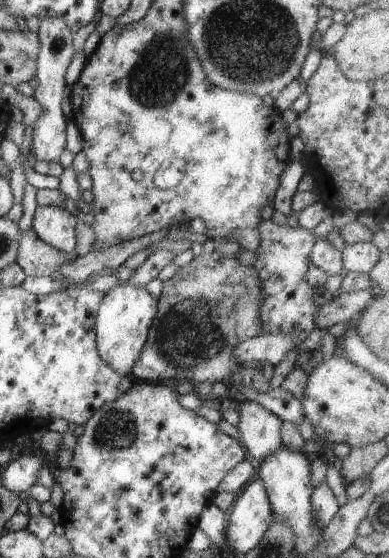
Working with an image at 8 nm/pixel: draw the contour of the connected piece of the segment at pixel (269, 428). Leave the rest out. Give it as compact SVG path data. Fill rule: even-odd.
M244 400L239 405L240 420L236 425L240 441L245 449L257 459L263 461L275 453L282 443L282 420L256 401Z

